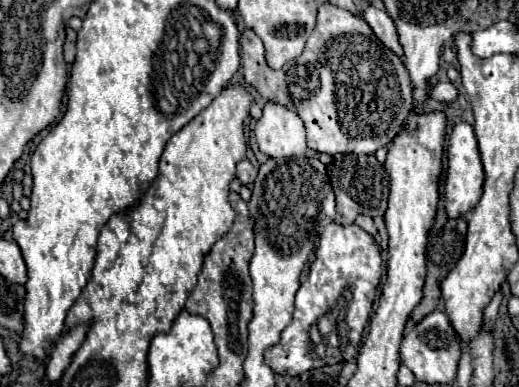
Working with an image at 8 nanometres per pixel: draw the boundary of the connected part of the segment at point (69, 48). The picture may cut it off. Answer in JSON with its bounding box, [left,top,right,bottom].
[64,28,76,64]

